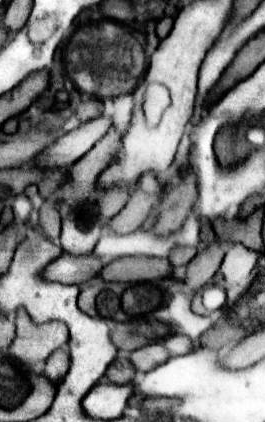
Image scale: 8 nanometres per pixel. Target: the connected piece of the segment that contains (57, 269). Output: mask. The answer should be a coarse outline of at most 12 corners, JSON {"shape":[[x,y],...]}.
{"shape":[[65,252],[45,268],[51,282],[81,286],[105,262]]}

